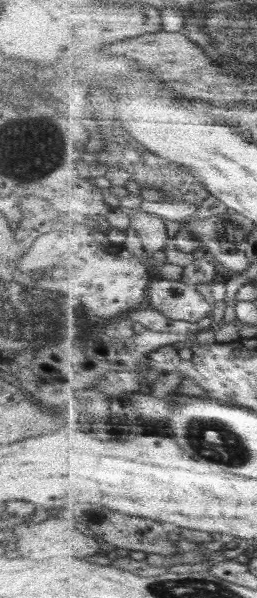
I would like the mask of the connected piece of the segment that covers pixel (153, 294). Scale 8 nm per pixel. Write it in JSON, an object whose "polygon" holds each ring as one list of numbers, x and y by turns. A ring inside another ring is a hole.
{"polygon":[[154,277,147,294,151,308,177,321,197,323,215,311,197,286,181,280]]}

